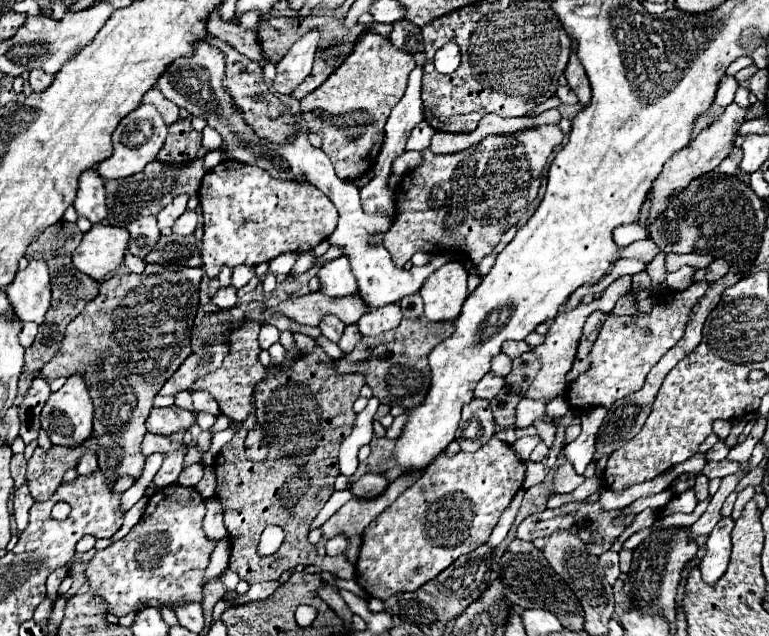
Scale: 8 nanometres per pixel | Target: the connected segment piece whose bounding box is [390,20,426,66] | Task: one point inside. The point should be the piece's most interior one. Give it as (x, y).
(405, 35)

